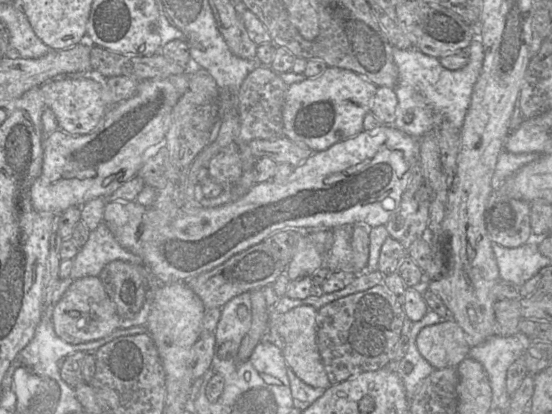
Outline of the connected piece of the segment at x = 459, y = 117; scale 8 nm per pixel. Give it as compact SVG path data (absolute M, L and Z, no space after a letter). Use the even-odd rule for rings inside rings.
M475 37L468 47L469 63L459 70L443 67L440 59L428 56L416 48L394 48L393 57L398 67L398 82L394 87L398 104L393 125L416 139L432 133L436 125L446 119L456 128L463 127L469 110L474 86L481 74L484 47Z

